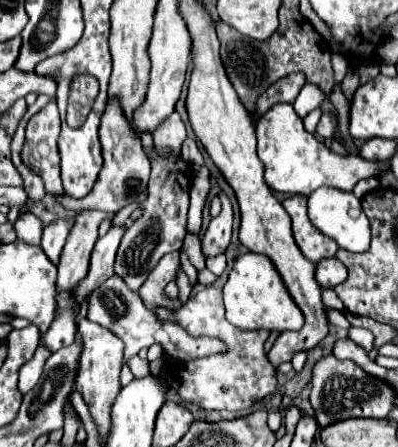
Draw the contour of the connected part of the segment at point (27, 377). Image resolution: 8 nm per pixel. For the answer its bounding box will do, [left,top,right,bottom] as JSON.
[18,346,50,394]

